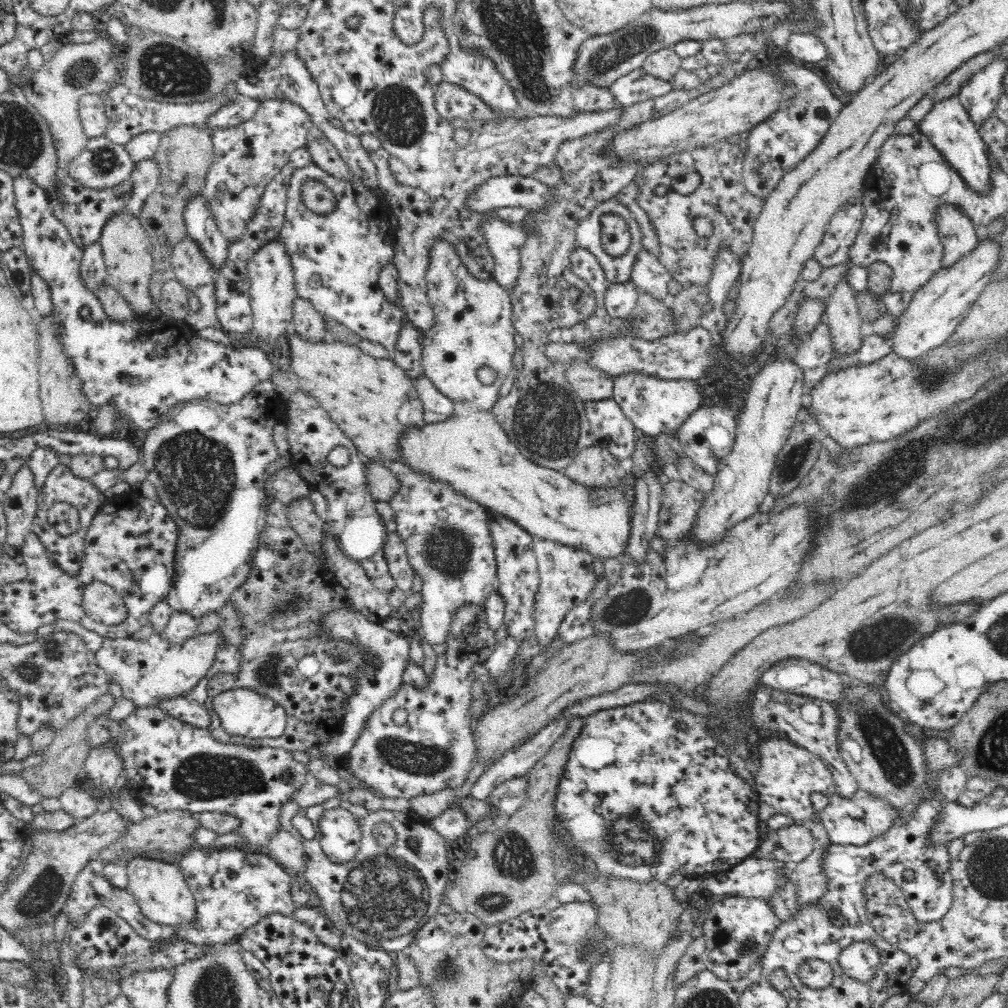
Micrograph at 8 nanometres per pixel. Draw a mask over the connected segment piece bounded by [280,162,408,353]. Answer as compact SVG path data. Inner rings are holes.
M310 163L304 168L296 169L291 176L285 203L285 226L281 230L280 242L291 258L295 270L295 290L298 297L310 302L314 309L326 319L334 319L340 324L342 331L354 332L362 339L381 344L392 353L398 342L400 329L408 324L406 312L402 306L386 298L378 285L378 274L384 266L388 266L394 257L395 223L387 203L381 194L365 187L360 182L350 183L336 179L319 166ZM308 180L322 182L337 198L337 206L333 212L319 214L308 209L302 200L301 188Z

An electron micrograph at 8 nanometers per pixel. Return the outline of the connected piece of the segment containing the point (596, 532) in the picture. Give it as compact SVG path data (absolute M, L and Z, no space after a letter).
M461 408L453 418L450 417L444 422L426 424L422 429L420 429L420 427L409 428L409 431L406 431L399 440L399 447L401 448L403 462L406 462L410 468L427 474L440 482L450 484L456 492L467 496L470 500L481 504L488 510L510 517L510 520L514 520L514 523L518 524L518 526L522 527L522 529L526 530L526 532L530 533L536 539L551 540L552 542L560 543L564 546L586 551L590 553L594 559L598 558L602 562L609 561L611 558L619 560L620 556L622 556L626 550L625 546L632 532L631 514L633 513L633 502L635 501L635 490L633 490L635 476L630 476L628 478L628 484L622 482L622 484L618 484L618 486L608 486L608 488L582 488L580 484L568 480L568 478L562 476L560 472L554 472L554 470L550 470L550 468L542 468L542 466L538 466L535 462L524 458L524 456L520 454L520 450L516 448L516 445L512 444L512 441L508 438L507 432L494 418L490 409Z

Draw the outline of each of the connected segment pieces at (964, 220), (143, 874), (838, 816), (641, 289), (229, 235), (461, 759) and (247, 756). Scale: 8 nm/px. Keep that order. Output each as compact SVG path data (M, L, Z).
M940 205L935 212L936 237L944 248L942 269L952 268L966 254L974 252L978 246L975 224L962 213L958 206Z
M135 857L125 866L129 878L127 890L133 895L143 915L168 931L191 925L196 918L196 901L185 876L176 864L153 858Z
M859 790L854 798L830 796L829 804L819 812L819 820L824 824L831 844L862 846L870 840L882 836L893 827L892 820L898 816L894 807L886 802L873 798L870 794Z
M644 249L636 256L632 271L631 280L638 291L638 294L648 294L668 304L671 300L668 292L668 283L672 276L664 266L660 265L656 254Z
M263 99L250 120L232 128L211 131L214 162L200 194L230 245L246 236L247 224L256 216L265 188L289 161L292 152L307 146L306 136L311 125L308 113L298 105Z
M471 602L462 604L450 620L448 636L443 643L444 653L437 654L433 672L426 675L426 684L400 684L400 688L390 698L386 698L368 718L354 747L347 754L349 760L342 767L348 768L346 770L366 787L383 795L387 804L405 806L412 798L463 786L466 776L477 762L477 749L473 738L474 720L471 713L472 683L469 681L469 674L474 671L476 664L482 665L482 662L486 662L495 647L500 645L495 632L496 630L488 626L484 605Z
M159 706L158 707L138 707L130 716L125 720L116 721L115 719L108 719L107 714L98 716L88 726L87 739L90 740L90 744L93 748L117 748L120 759L124 764L124 771L126 771L127 790L133 793L133 796L143 804L149 804L154 806L158 811L188 811L190 813L210 813L220 812L222 814L228 814L238 819L238 828L234 833L239 836L238 842L242 844L250 844L257 848L257 851L265 851L269 845L270 839L275 832L282 829L279 818L281 817L281 810L284 806L293 801L294 793L298 793L302 787L306 784L306 773L307 769L304 759L290 751L286 751L282 748L271 748L271 747L254 747L250 745L242 744L230 744L222 743L216 738L212 737L212 734L208 729L197 728L196 726L184 723L179 719L176 719L167 712L164 712Z

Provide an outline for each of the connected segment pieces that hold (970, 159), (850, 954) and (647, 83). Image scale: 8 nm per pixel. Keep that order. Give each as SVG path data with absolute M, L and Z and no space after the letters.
M957 96L945 98L942 102L934 104L924 119L917 122L917 127L918 132L929 138L946 162L964 179L968 189L974 193L987 193L991 189L992 157L980 136L977 124L974 124Z
M854 942L839 954L838 964L851 979L869 983L881 967L881 956L871 942Z
M637 68L618 78L609 89L620 104L629 106L664 96L674 88L671 81L652 76L643 68Z

